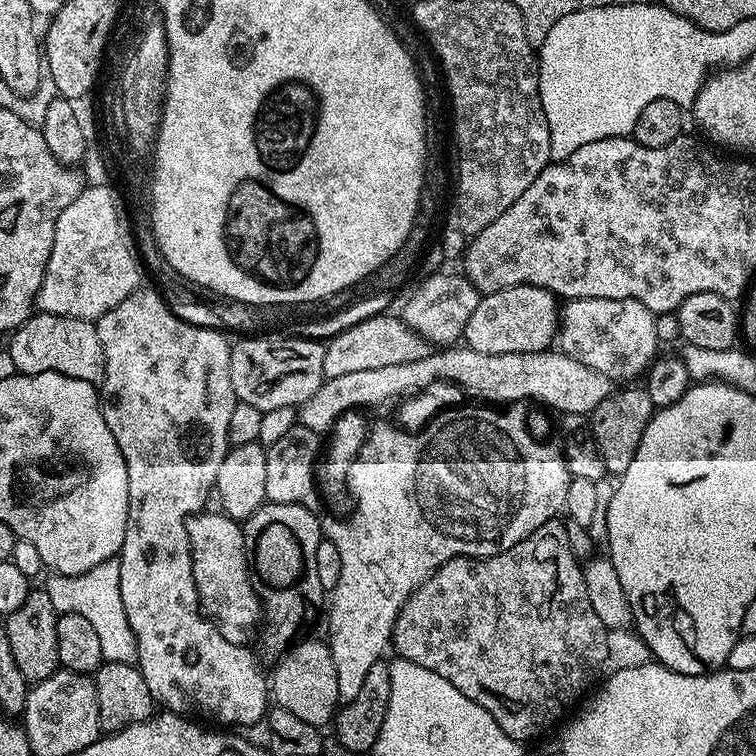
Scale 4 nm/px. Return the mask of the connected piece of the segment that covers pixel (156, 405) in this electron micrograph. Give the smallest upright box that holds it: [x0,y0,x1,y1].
[95,286,270,726]

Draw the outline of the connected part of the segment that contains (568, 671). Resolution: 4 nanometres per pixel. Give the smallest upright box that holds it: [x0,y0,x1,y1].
[391,519,608,742]

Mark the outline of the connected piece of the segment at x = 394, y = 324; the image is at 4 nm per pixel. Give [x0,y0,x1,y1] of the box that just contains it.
[322,315,430,377]

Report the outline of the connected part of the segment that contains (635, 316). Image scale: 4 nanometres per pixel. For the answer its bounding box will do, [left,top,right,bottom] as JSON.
[558,298,658,382]

